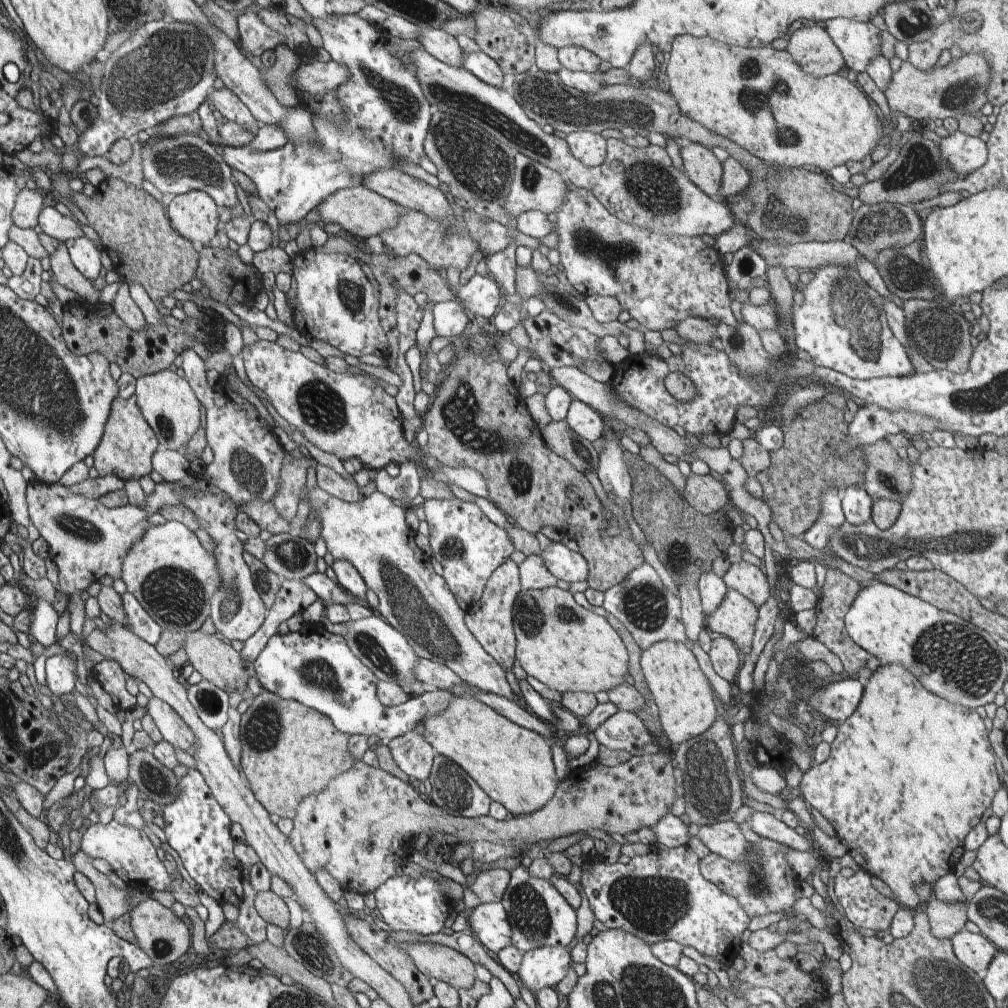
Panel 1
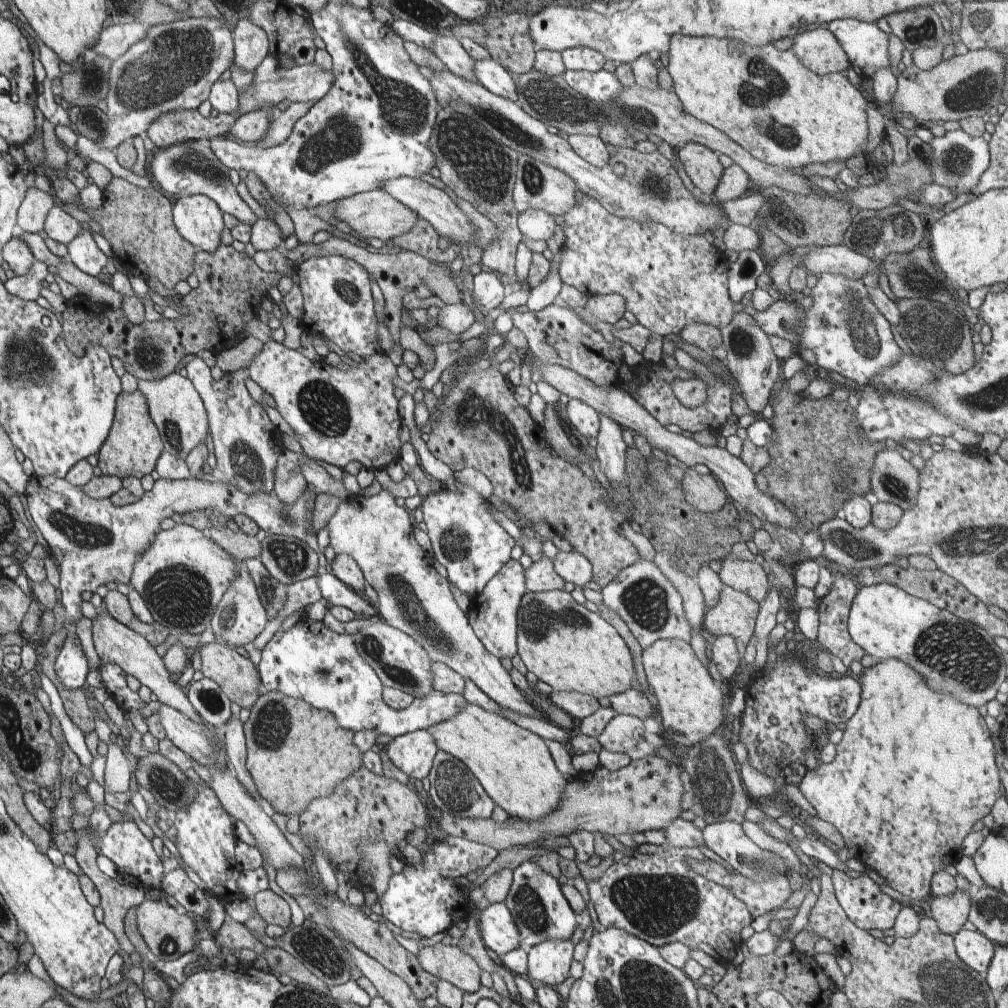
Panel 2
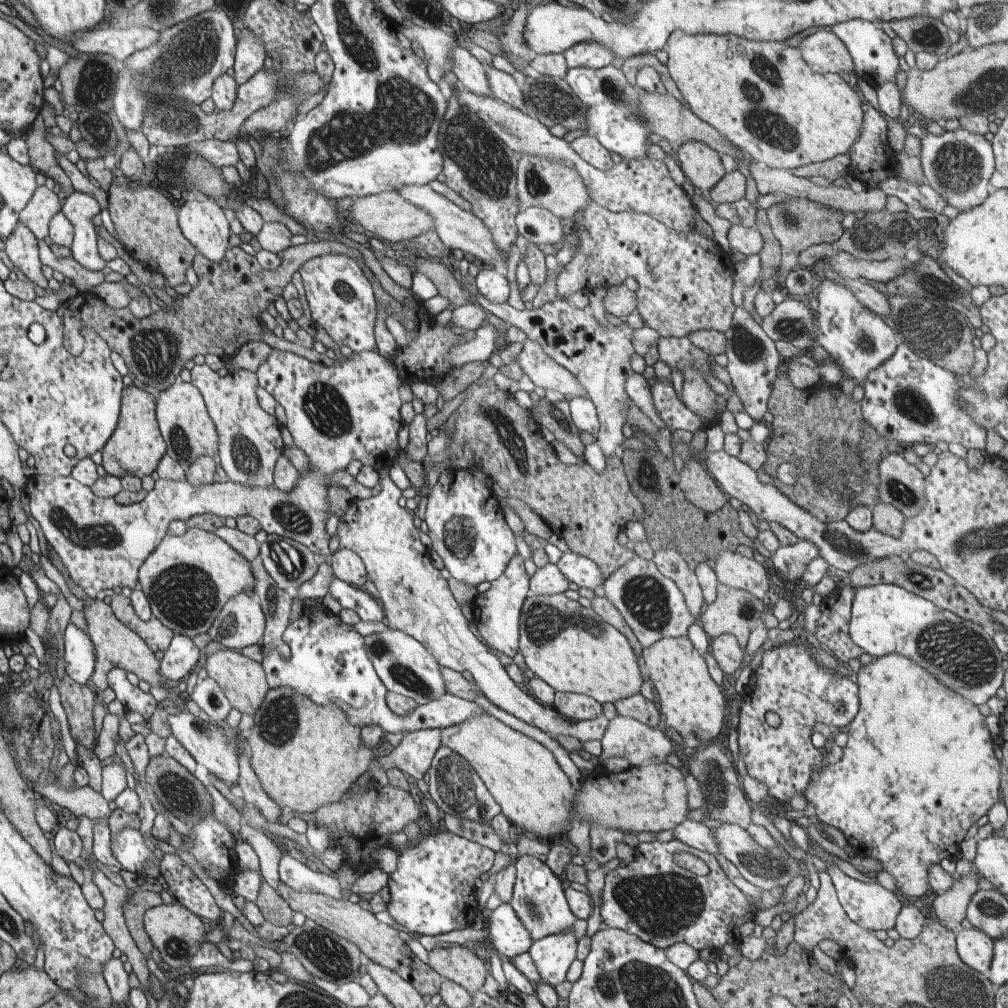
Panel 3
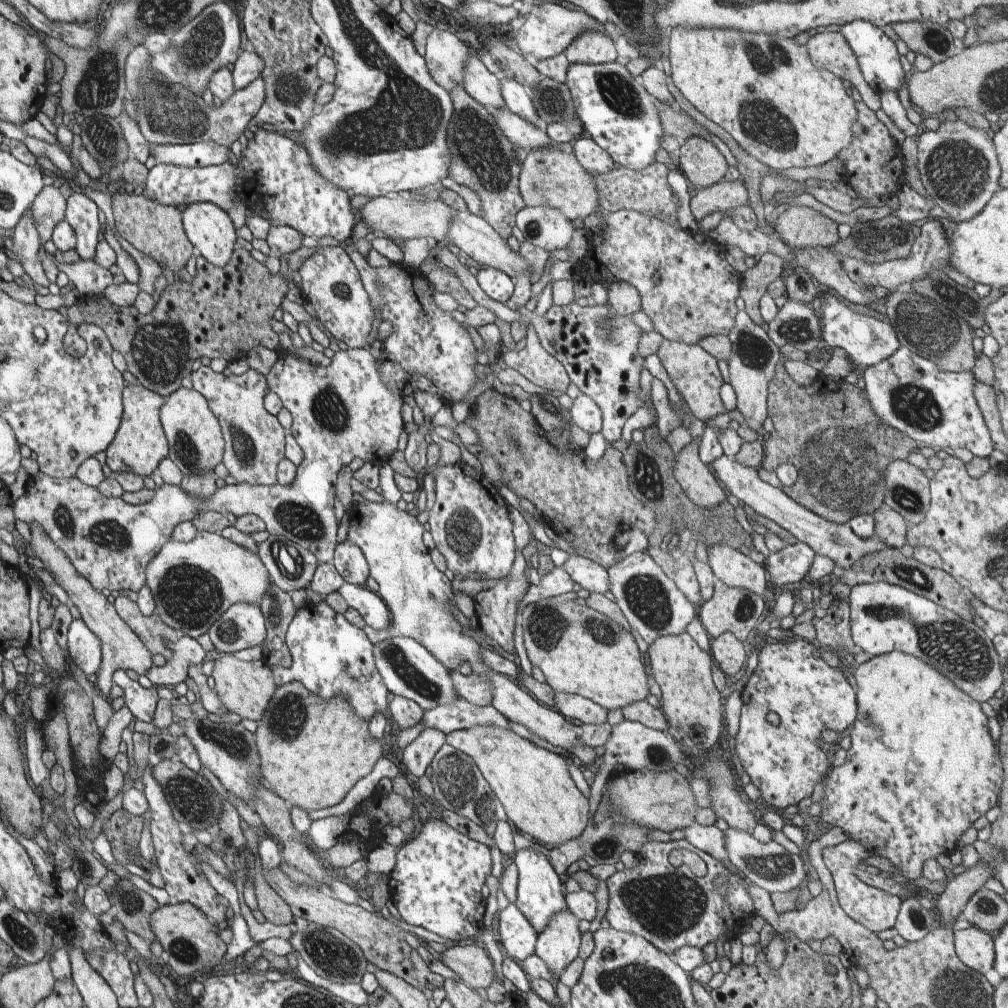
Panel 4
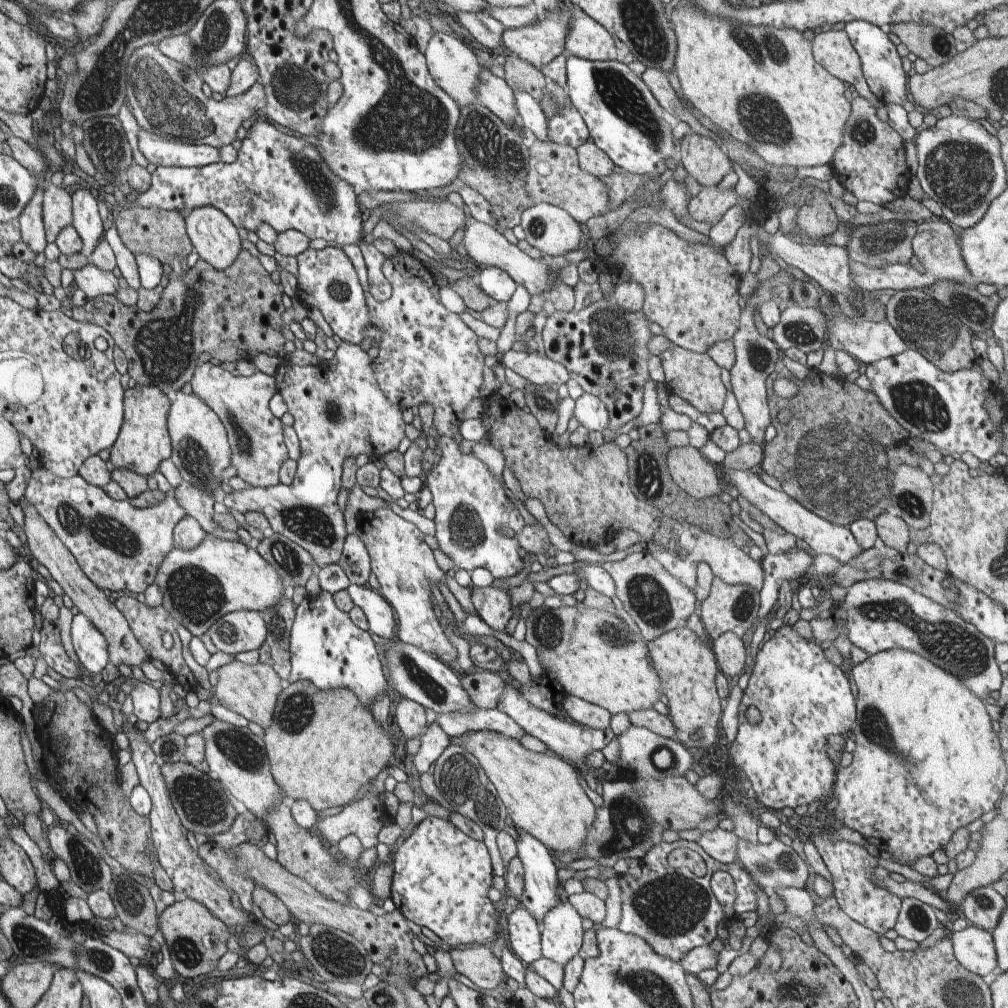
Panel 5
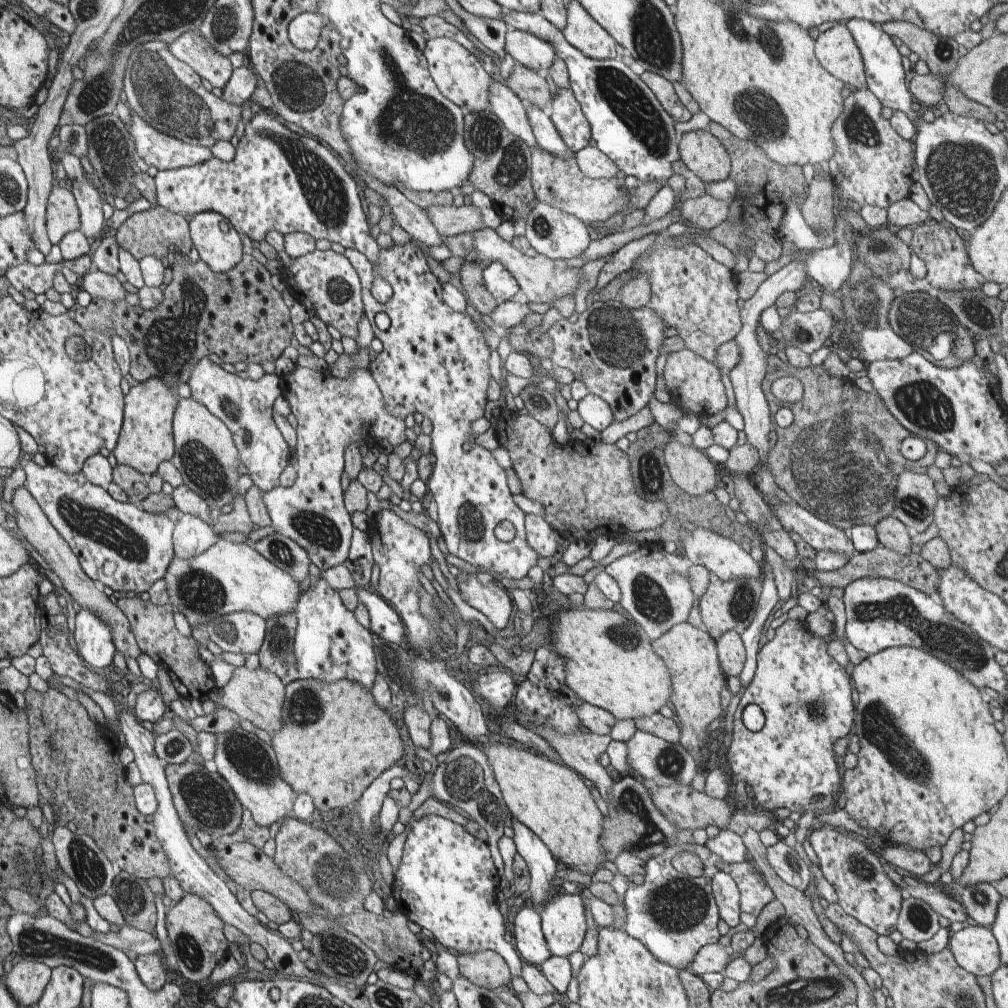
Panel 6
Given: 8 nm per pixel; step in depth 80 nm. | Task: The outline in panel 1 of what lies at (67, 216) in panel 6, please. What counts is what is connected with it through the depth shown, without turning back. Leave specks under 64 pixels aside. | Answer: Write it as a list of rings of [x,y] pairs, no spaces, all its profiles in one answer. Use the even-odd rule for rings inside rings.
[[[22,189],[16,197],[12,212],[14,224],[21,229],[33,229],[38,224],[40,213],[45,207],[45,195],[40,190]]]

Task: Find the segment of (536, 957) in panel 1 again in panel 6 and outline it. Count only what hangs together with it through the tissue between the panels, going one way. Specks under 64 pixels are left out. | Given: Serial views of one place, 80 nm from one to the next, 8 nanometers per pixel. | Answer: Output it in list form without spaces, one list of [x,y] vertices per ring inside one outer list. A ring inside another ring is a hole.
[[[563,892],[539,909],[541,929],[552,955],[567,957],[582,946],[587,931],[583,899]]]

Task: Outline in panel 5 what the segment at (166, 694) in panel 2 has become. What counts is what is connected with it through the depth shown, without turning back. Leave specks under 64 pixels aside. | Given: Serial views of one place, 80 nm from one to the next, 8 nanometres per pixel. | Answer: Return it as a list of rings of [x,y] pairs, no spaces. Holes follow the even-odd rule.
[[[20,499],[19,503],[24,513],[24,532],[28,543],[26,555],[32,561],[43,564],[50,572],[52,579],[56,581],[67,594],[74,606],[80,611],[80,614],[86,616],[88,620],[92,620],[92,624],[103,632],[103,636],[107,638],[109,675],[113,674],[115,668],[120,664],[126,664],[130,668],[133,666],[141,667],[144,662],[148,662],[150,656],[143,645],[136,639],[127,618],[123,616],[119,608],[106,598],[103,590],[91,581],[91,578],[80,568],[79,562],[75,556],[72,556],[67,546],[60,541],[55,532],[52,532],[50,525],[43,519],[43,516],[37,511],[37,508],[26,499]]]

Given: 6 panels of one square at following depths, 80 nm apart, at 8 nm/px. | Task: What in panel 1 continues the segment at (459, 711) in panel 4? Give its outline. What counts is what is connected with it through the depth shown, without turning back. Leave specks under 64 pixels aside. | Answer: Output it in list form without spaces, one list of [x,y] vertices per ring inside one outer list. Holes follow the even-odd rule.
[[[303,623],[303,627],[287,634],[276,632],[263,642],[262,652],[252,662],[254,674],[257,674],[261,686],[267,691],[278,694],[285,699],[300,701],[318,712],[328,715],[340,732],[349,735],[378,736],[386,745],[393,738],[402,736],[408,731],[414,730],[428,716],[435,717],[441,713],[451,700],[455,698],[454,693],[442,691],[441,689],[427,689],[425,693],[417,697],[410,696],[403,706],[387,707],[379,700],[377,695],[377,684],[379,678],[360,662],[359,658],[350,650],[346,639],[342,635],[335,635],[323,630],[319,624],[312,625]]]

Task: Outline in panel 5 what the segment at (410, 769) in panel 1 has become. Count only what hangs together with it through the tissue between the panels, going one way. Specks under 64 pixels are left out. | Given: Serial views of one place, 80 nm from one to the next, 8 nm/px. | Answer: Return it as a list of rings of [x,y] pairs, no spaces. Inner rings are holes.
[[[434,722],[427,726],[425,734],[422,734],[421,744],[417,752],[408,756],[407,763],[415,772],[426,773],[430,766],[442,755],[442,752],[451,745],[451,738]]]

